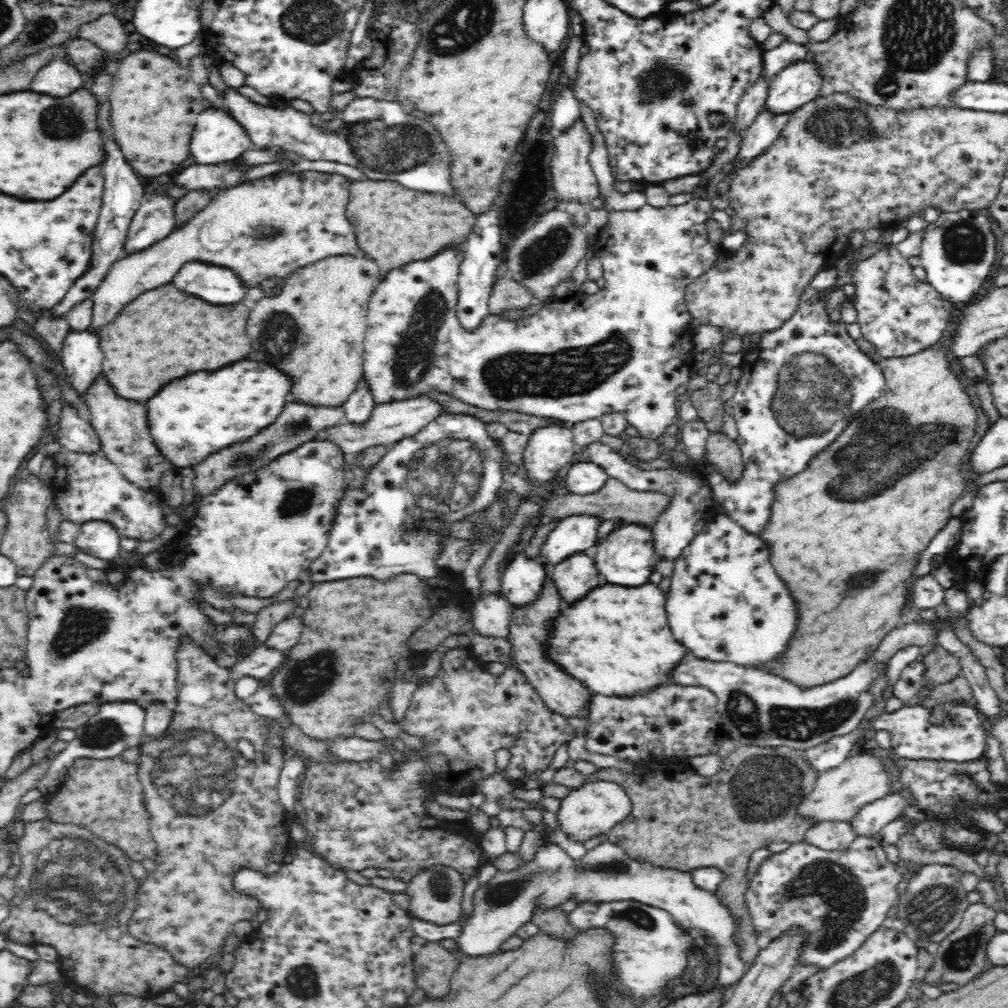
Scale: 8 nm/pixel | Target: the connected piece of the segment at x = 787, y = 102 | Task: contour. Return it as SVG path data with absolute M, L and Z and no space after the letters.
M802 60L784 67L767 84L762 111L770 115L791 114L806 101L818 97L822 83L813 63Z

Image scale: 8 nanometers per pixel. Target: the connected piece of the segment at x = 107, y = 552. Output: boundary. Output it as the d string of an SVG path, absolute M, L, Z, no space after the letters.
M94 520L79 526L78 534L72 544L84 554L112 561L122 550L120 539L117 530L111 524Z

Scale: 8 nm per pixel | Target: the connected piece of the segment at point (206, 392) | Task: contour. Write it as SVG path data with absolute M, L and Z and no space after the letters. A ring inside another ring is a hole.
M244 358L212 372L198 372L198 374L192 374L192 376L186 376L168 384L158 396L154 396L148 402L150 433L154 435L154 441L162 454L166 455L176 468L188 470L200 464L208 454L214 454L226 446L238 444L254 436L262 428L270 426L278 418L278 414L284 410L288 396L292 394L292 386L294 386L294 378L282 368L268 364L266 360Z

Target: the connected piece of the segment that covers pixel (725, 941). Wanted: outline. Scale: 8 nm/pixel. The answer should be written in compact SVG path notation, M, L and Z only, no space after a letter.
M601 842L587 851L581 860L572 860L566 851L556 844L543 844L532 861L524 868L513 872L494 871L472 892L472 910L458 920L458 932L452 937L456 955L466 959L486 956L500 950L506 938L516 934L524 921L531 919L536 903L542 905L562 904L568 898L583 899L592 894L600 898L640 898L646 903L668 909L683 927L693 930L697 936L716 950L718 982L734 984L747 968L743 959L743 943L740 928L743 916L732 911L732 907L720 896L696 884L692 871L663 869L649 862L631 859L618 844Z

